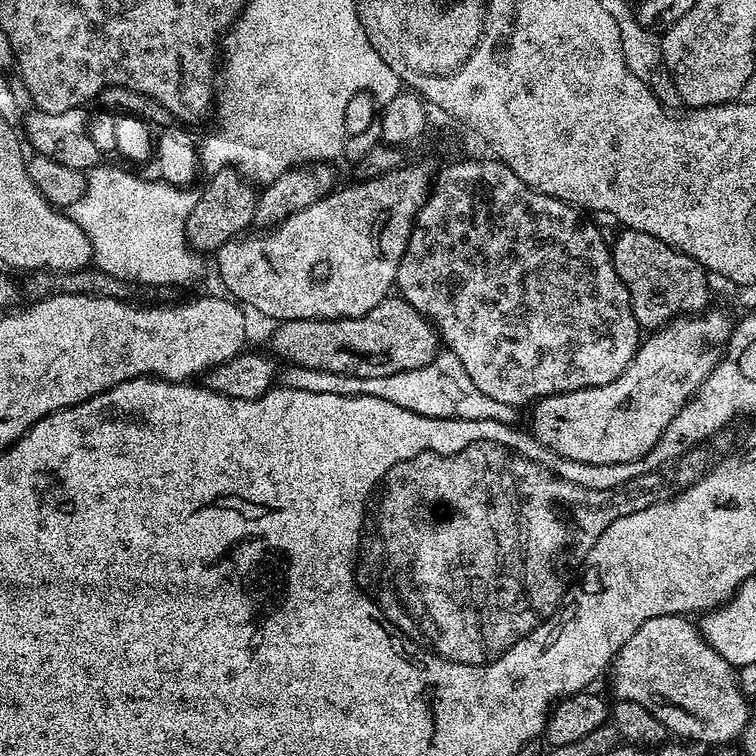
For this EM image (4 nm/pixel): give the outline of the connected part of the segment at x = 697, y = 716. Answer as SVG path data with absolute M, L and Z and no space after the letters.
M681 614L679 616L655 616L646 622L642 622L642 626L638 626L638 630L634 630L630 634L630 638L626 638L626 642L620 648L620 652L616 655L616 659L610 665L610 676L612 672L612 692L616 700L629 700L630 702L638 702L638 706L646 706L646 710L650 710L658 718L658 722L662 722L665 729L669 733L672 732L673 737L684 738L680 736L689 736L692 740L701 740L704 744L728 744L739 738L745 726L748 725L750 713L748 713L749 697L740 688L737 680L737 669L733 665L728 664L726 658L722 654L718 654L713 650L708 643L704 641L704 637L700 634L700 629L695 623L692 624L687 615Z

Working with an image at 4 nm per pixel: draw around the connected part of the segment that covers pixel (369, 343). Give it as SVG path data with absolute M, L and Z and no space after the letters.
M389 295L365 316L349 320L286 320L275 325L272 332L273 357L289 360L296 368L309 368L315 372L329 372L335 376L386 378L406 370L418 370L437 359L438 334L428 317L423 316L409 300Z

